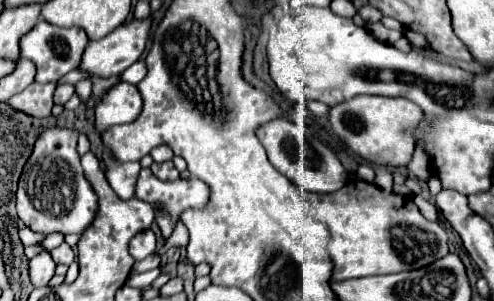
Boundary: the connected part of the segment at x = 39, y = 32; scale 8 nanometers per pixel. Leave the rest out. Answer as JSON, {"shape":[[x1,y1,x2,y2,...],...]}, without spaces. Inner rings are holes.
{"shape":[[39,20,39,24,29,34,25,34,21,38,21,56,37,64,37,76,35,76,37,82,41,82,41,84,57,82,67,72,79,68,81,54,83,54,87,42,89,42,89,38,87,38,85,30,59,28,59,26,45,22,45,20]]}

